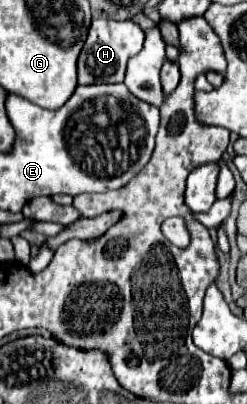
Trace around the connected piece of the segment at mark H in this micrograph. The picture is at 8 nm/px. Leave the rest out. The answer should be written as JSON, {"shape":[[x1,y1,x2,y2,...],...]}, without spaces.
{"shape":[[93,20,89,28,89,36,81,50,77,70,79,70,79,84,109,84,109,82,123,82,127,60,141,52,145,42,145,30,139,24,127,20]]}

